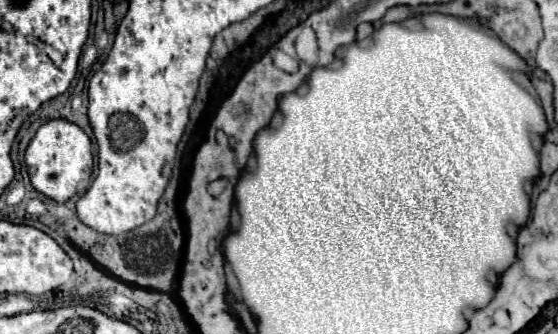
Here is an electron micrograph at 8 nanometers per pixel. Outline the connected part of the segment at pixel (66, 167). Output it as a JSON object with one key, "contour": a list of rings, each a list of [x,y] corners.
{"contour":[[[63,118],[49,120],[35,132],[33,140],[29,142],[25,150],[25,164],[27,164],[27,172],[33,188],[39,194],[63,204],[65,200],[77,194],[77,186],[81,180],[91,178],[91,172],[93,172],[91,140],[73,122],[67,122]]]}

